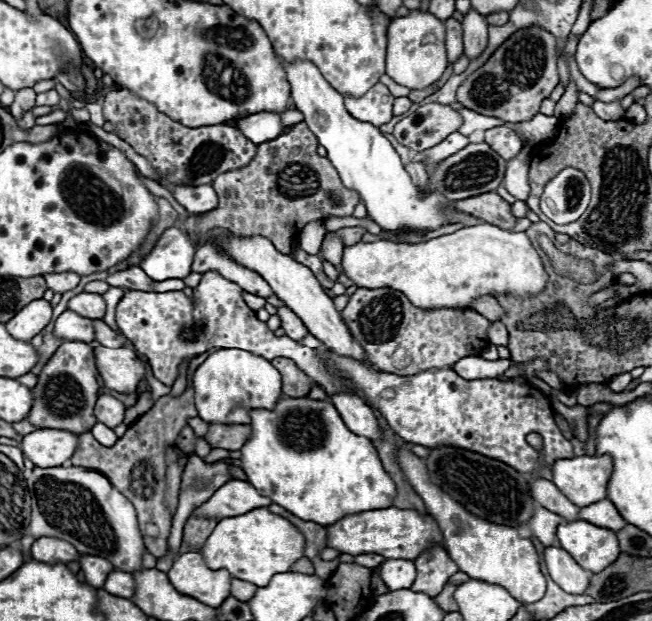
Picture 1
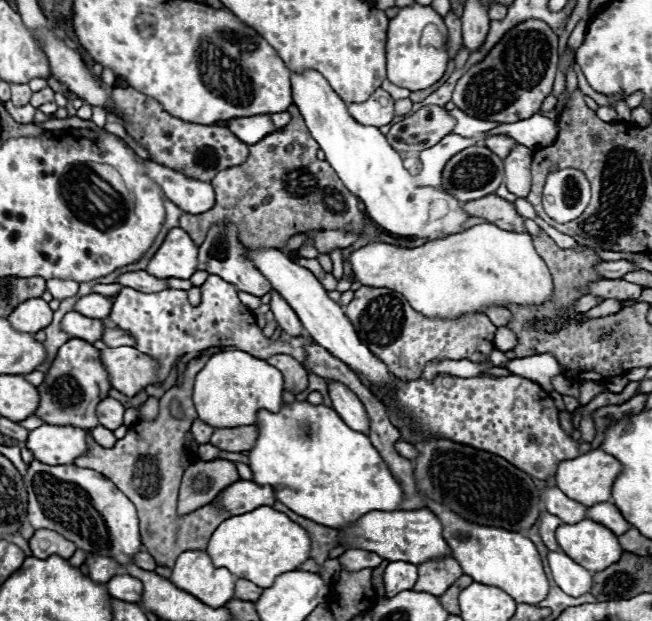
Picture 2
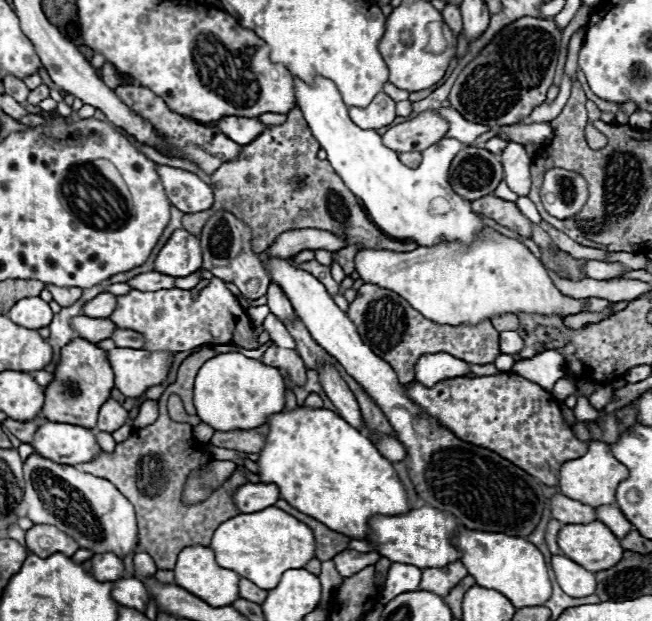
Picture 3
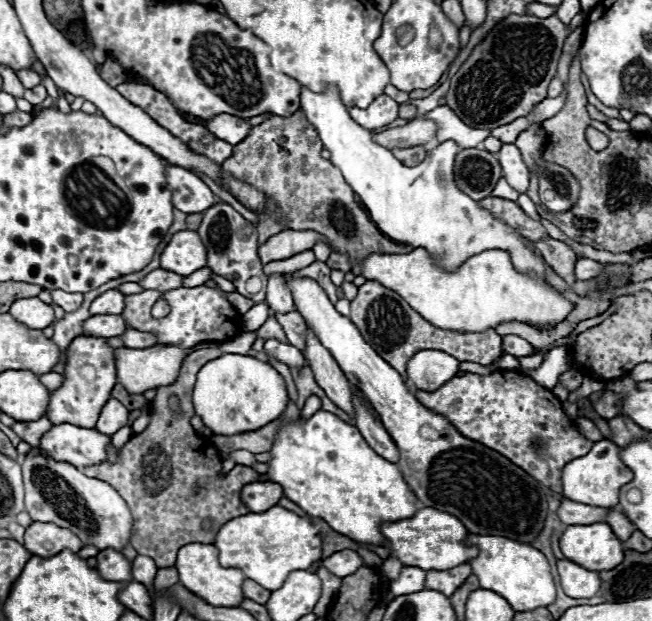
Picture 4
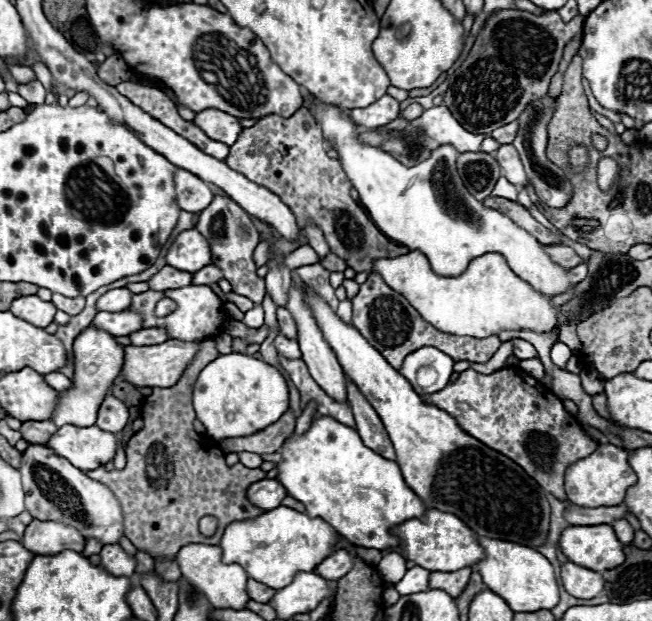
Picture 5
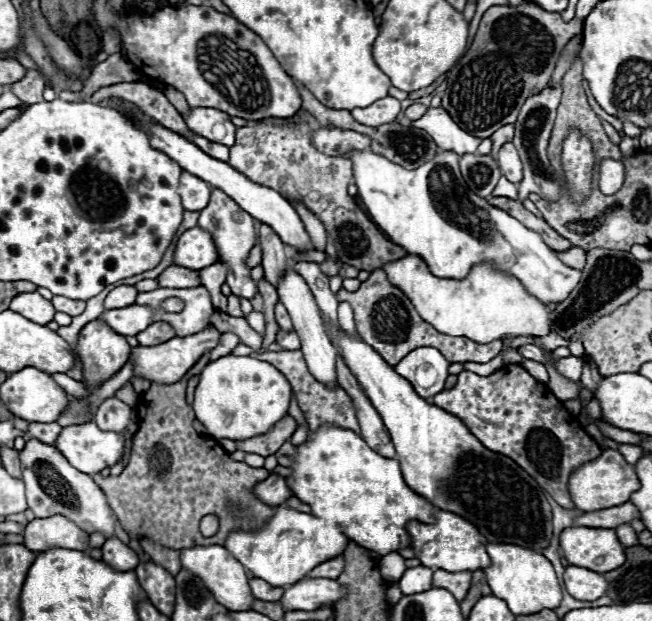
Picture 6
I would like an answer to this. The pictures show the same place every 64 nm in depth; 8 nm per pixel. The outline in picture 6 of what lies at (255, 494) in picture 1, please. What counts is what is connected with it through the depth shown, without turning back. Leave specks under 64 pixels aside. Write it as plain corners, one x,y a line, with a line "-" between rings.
270,474
264,482
256,486
256,496
264,500
268,506
278,506
278,504
284,504
290,496
294,496
294,492
288,488
284,476

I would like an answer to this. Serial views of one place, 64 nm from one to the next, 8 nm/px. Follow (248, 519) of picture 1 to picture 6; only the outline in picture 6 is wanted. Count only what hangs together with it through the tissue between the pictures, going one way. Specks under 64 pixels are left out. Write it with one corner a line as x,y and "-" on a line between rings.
280,506
272,520
268,520
262,528
252,532
232,532
226,540
226,550
230,556
240,560
246,570
254,572
256,578
262,578
272,586
284,586
302,580
312,568
316,568
316,564
342,556
348,542
350,540
340,526
312,514

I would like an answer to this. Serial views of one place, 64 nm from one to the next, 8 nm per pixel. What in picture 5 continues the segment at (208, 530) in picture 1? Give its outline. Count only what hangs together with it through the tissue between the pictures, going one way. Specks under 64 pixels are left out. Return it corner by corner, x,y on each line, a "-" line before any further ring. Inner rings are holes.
204,342
178,384
170,388
152,388
152,394
146,396
140,406
144,428
138,430
128,442
124,470
108,472
100,466
86,472
90,478
112,490
124,514
124,534
136,548
148,552
150,556
174,558
174,554
186,544
216,546
228,524
238,520
254,520
266,514
266,510
256,508
246,498
248,486
256,480
264,480
266,472
260,468
246,468
240,462
228,466
226,454
222,450
212,450
214,442
204,434
198,434
192,426
196,414
192,408
190,384
216,356
216,342
-
202,516
218,518
218,530
210,538
204,538
198,532
198,520

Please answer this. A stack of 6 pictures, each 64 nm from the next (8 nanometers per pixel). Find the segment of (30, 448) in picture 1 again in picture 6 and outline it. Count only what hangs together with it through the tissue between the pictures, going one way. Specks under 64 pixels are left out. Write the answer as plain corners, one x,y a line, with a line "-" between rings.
94,422
62,428
56,448
84,474
96,474
122,460
124,436
100,430

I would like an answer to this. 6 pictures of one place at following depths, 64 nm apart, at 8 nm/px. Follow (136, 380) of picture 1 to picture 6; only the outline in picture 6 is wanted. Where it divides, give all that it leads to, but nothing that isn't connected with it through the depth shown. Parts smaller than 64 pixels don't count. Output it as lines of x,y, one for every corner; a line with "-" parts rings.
210,326
204,328
198,334
184,336
184,338
172,338
164,344
158,346
136,346
132,348
132,358
134,358
134,376
148,378
150,382
160,382
160,384
174,384
178,382
206,352
214,350
220,344
220,332

